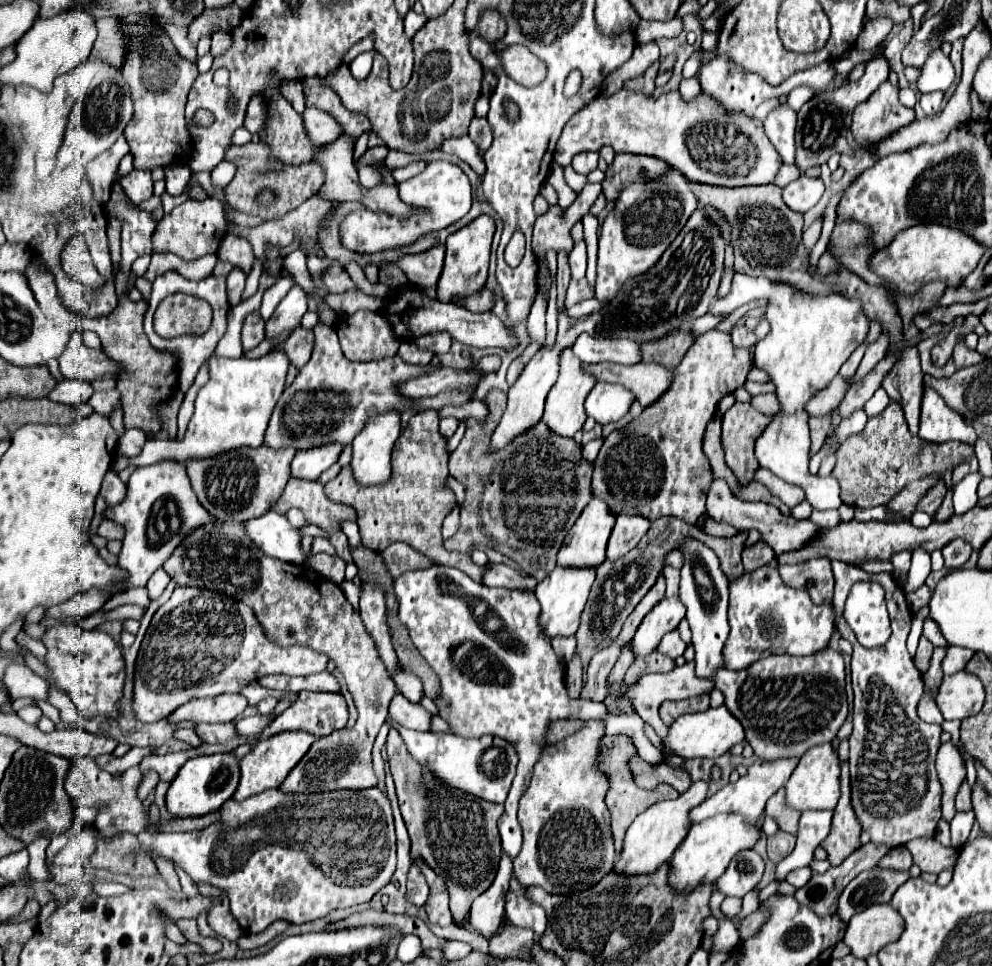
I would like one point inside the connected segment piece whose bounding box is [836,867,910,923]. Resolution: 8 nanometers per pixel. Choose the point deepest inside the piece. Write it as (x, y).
(877, 885)

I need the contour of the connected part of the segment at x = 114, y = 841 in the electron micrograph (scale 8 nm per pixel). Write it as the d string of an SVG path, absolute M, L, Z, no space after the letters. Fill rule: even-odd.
M92 823L88 827L94 829L96 833L96 851L88 859L92 867L108 869L108 871L132 875L132 877L140 877L140 875L156 877L158 875L154 861L150 861L148 857L142 857L142 861L138 861L136 865L134 861L126 861L126 849L134 849L134 845L138 845L136 835L124 831L124 833L116 833L114 837L102 837L102 833ZM120 835L122 835L122 843L120 843Z

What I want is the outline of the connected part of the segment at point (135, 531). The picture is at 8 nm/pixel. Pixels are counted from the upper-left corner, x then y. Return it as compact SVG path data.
M162 459L154 465L138 467L130 475L126 487L126 499L116 507L106 509L104 515L106 519L112 519L126 527L118 565L130 573L134 587L142 587L192 531L204 527L206 523L216 523L216 519L196 499L186 475L186 465L174 459Z

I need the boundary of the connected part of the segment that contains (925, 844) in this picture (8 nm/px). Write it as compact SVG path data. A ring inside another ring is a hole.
M918 839L906 843L910 849L914 863L920 867L920 871L926 873L942 873L944 869L954 869L958 861L958 849L944 847L936 839Z

